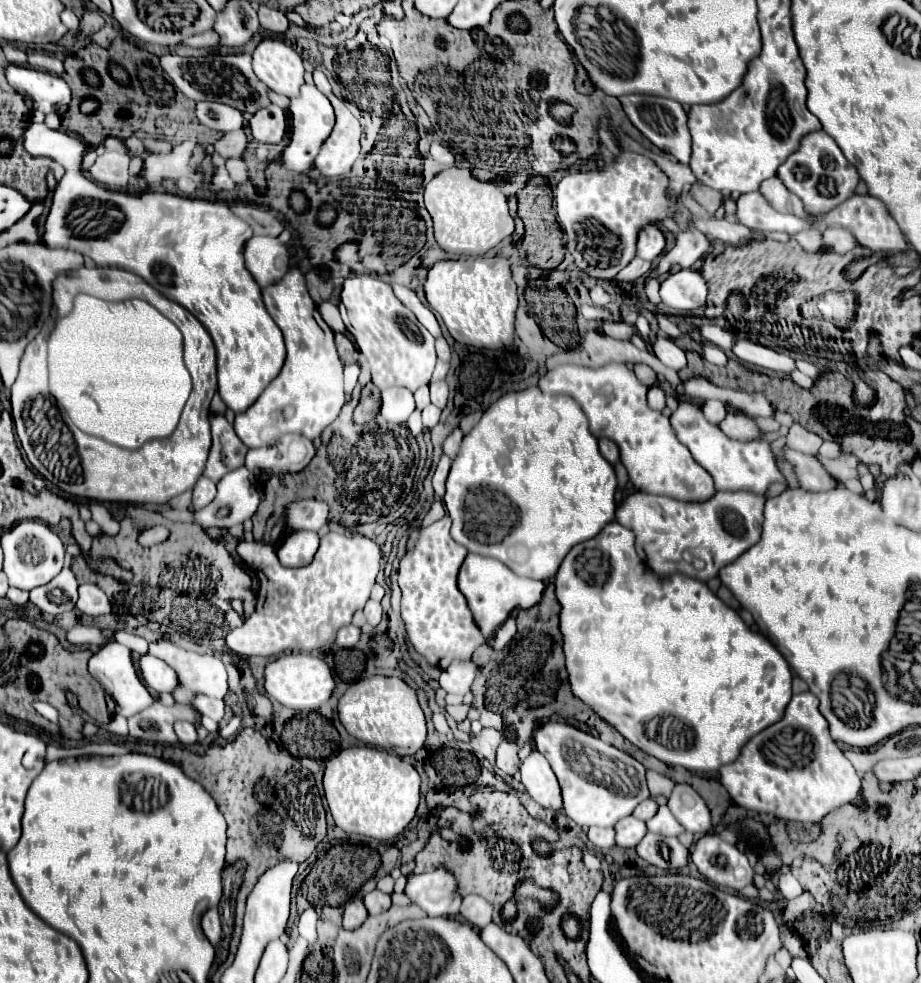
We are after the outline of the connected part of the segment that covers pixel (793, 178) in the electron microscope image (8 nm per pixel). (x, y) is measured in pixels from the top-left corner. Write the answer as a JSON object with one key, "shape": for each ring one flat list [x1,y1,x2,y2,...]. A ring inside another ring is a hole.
{"shape":[[813,131,805,135,799,149,791,153,787,161,777,169,777,177,791,193,795,193,805,203,805,209,813,215,829,213,831,209,853,197,861,179,857,169,845,159,837,143,825,131]]}

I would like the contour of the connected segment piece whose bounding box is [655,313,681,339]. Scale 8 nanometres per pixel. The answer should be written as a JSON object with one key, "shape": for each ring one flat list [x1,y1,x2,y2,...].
{"shape":[[655,313,655,317,657,317,657,323,659,323,659,329,665,331,671,339,675,339,675,337,681,335,681,331,677,329,677,325,675,325,675,321,672,318,657,313]]}

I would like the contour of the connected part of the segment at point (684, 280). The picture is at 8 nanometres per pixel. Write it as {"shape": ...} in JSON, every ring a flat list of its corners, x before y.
{"shape":[[683,269,675,275,669,275,659,289,661,301,673,309,691,311,705,305,707,283,699,271]]}

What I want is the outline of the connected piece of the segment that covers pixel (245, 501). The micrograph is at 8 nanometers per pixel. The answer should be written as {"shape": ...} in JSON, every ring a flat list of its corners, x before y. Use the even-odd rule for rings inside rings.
{"shape":[[239,467,217,481,217,497,195,513,197,523,203,527,233,527,253,517,259,505,259,493,249,481,249,471],[221,507,229,509,227,517,219,517,217,511]]}

